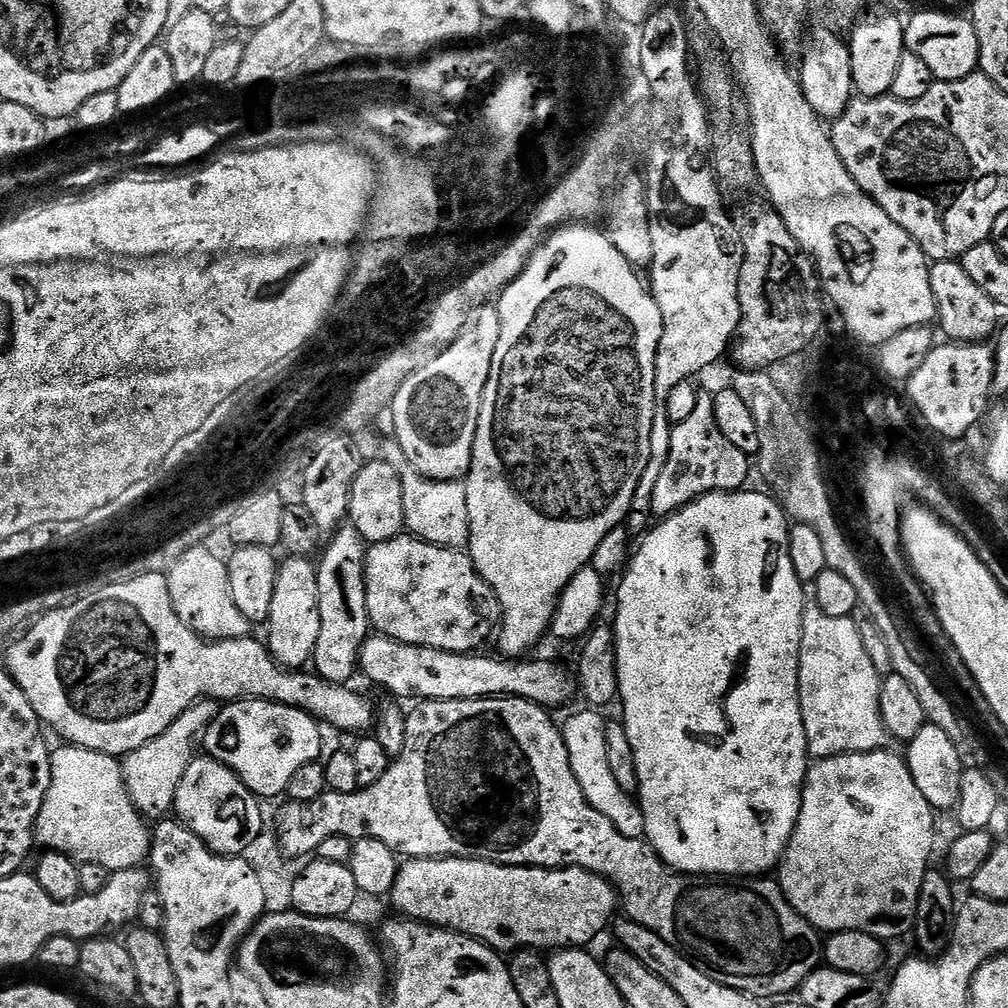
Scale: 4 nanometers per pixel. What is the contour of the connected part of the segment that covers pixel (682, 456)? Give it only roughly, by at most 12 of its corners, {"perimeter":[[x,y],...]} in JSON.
{"perimeter":[[699,415],[673,427],[652,492],[667,518],[712,492],[738,492],[750,457]]}

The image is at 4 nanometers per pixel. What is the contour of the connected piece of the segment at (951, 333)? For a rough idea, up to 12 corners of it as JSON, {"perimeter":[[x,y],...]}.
{"perimeter":[[959,260],[930,267],[938,325],[961,344],[991,341],[1002,309]]}

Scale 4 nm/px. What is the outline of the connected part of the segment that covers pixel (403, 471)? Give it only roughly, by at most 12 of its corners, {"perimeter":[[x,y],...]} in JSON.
{"perimeter":[[402,446],[378,456],[402,482],[405,529],[434,546],[467,549],[467,483],[431,480]]}

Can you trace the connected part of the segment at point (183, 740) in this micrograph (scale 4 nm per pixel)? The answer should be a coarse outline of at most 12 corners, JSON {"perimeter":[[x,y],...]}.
{"perimeter":[[194,703],[162,735],[123,759],[142,816],[175,807],[198,737],[216,720]]}

